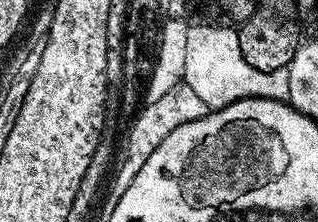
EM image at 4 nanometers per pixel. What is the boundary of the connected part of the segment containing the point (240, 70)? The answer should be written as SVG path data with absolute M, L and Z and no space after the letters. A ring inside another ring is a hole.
M199 23L187 27L184 84L193 88L210 110L223 109L243 98L271 98L274 101L287 100L289 73L287 67L276 71L258 71L245 61L241 53L239 35L236 30L223 31L217 25Z

